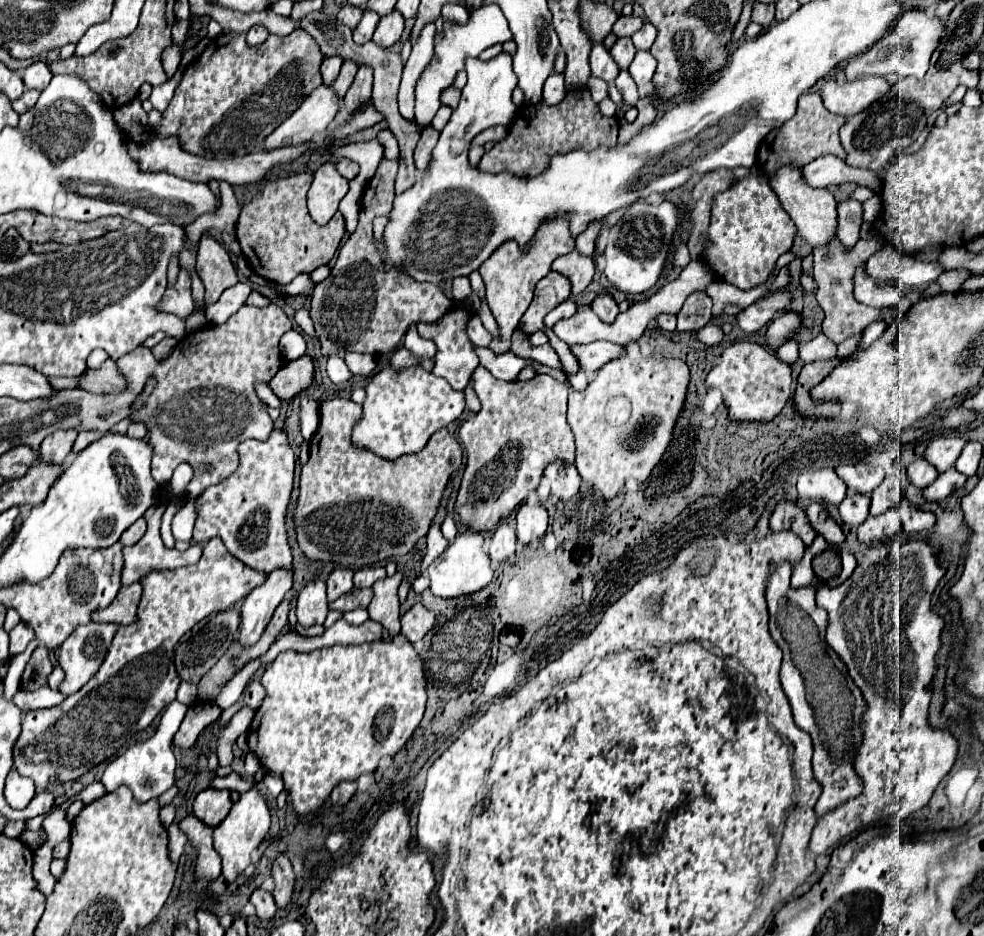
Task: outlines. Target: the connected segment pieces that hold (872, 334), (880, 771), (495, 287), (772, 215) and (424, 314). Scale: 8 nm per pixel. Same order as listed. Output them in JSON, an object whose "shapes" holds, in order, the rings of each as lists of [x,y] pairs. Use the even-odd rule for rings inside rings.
{"shapes":[[[[878,319],[878,321],[874,321],[874,323],[870,323],[864,331],[862,331],[862,337],[860,337],[860,347],[862,349],[866,349],[866,347],[870,347],[882,333],[884,333],[884,329],[888,327],[888,323],[886,321],[882,321],[882,319]]],[[[906,541],[898,551],[892,551],[892,545],[878,543],[864,555],[848,581],[840,587],[822,585],[816,591],[818,607],[830,617],[826,641],[844,659],[850,677],[867,702],[863,737],[852,754],[854,769],[864,781],[864,791],[816,823],[808,845],[816,855],[846,843],[852,835],[884,819],[894,797],[898,811],[902,811],[900,817],[906,811],[910,815],[920,811],[954,765],[958,751],[956,739],[946,731],[932,731],[928,727],[930,683],[936,671],[934,657],[940,649],[944,625],[944,621],[930,611],[930,597],[942,577],[944,569],[938,565],[936,551],[928,543]],[[882,585],[894,589],[894,611],[890,611],[890,615],[874,615],[876,591],[882,591]],[[905,672],[910,687],[902,687]]],[[[560,215],[556,219],[546,219],[546,223],[538,227],[528,251],[522,251],[516,241],[506,241],[480,265],[480,275],[486,285],[486,301],[502,333],[500,341],[494,339],[490,343],[490,349],[494,353],[504,353],[510,349],[510,335],[520,325],[524,311],[532,303],[536,283],[550,271],[550,265],[556,257],[570,253],[572,247],[570,247],[568,225],[570,225],[570,219],[566,215]]],[[[752,167],[746,179],[734,183],[734,187],[714,199],[708,235],[710,247],[704,261],[714,269],[718,279],[746,291],[768,279],[778,257],[792,247],[796,227],[786,211],[782,211],[782,203],[766,175]]],[[[398,159],[380,161],[374,177],[368,181],[362,195],[358,229],[338,251],[338,259],[332,267],[330,277],[318,283],[312,293],[310,313],[322,345],[322,355],[334,355],[340,349],[370,355],[390,355],[400,347],[410,323],[432,323],[453,306],[453,302],[437,285],[417,282],[400,271],[386,271],[386,265],[374,243],[372,221],[376,215],[390,215],[392,211],[398,163]]]]}

